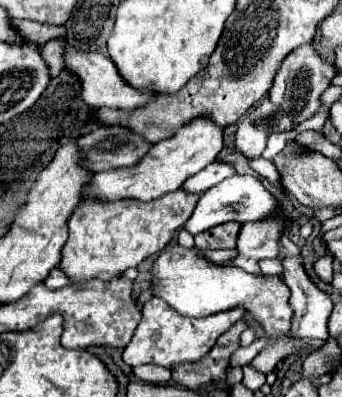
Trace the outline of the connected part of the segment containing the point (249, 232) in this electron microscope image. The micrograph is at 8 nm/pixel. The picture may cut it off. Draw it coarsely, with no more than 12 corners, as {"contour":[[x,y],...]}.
{"contour":[[279,221],[245,223],[231,263],[261,275],[257,261],[277,257]]}

